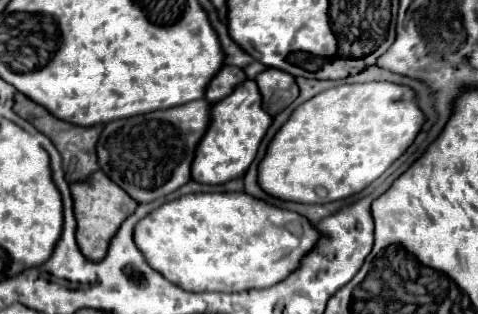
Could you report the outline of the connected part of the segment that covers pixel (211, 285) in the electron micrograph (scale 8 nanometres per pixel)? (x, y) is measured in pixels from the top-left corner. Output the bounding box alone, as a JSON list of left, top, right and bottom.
[133,193,319,291]

